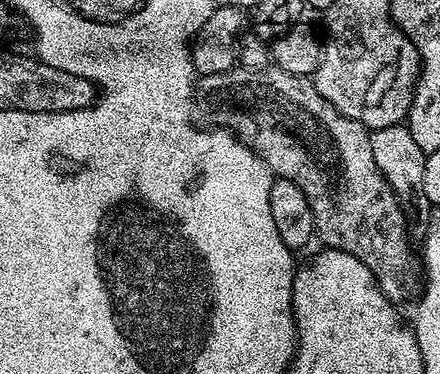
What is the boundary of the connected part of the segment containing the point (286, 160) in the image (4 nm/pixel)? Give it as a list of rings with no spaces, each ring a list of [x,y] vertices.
[[[235,65],[231,71],[201,76],[196,83],[196,99],[214,122],[211,124],[233,131],[239,139],[253,147],[254,154],[266,162],[277,178],[300,185],[314,214],[317,238],[322,238],[327,248],[347,251],[352,253],[352,257],[364,261],[391,303],[402,305],[414,290],[419,290],[420,263],[414,260],[414,251],[410,248],[410,229],[384,173],[376,169],[370,131],[360,121],[341,115],[320,95],[313,78],[293,75],[273,65],[265,69]]]

